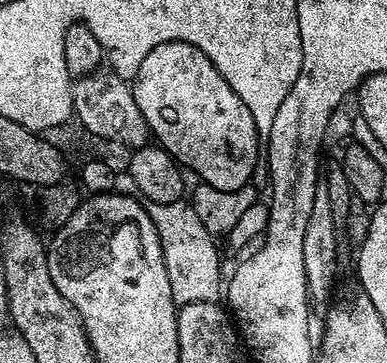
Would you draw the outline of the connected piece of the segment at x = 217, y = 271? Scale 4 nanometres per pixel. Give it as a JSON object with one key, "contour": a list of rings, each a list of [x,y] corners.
{"contour":[[[146,201],[145,207],[158,232],[175,302],[218,301],[224,293],[224,273],[222,277],[222,261],[218,258],[218,245],[214,242],[217,240],[201,222],[193,204]]]}

